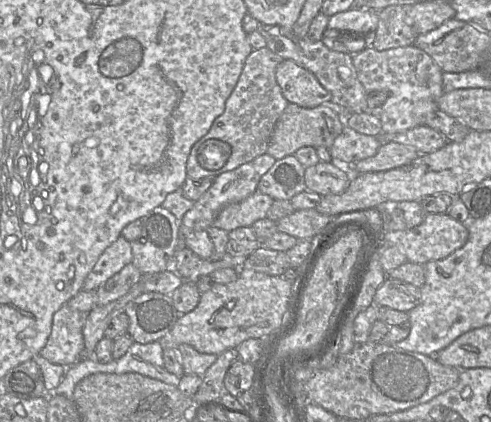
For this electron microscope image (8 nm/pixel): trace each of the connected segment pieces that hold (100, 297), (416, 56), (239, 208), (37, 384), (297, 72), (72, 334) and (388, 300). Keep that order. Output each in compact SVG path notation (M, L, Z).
M133 263L126 265L96 290L97 306L107 305L123 297L141 279L142 273Z
M415 45L377 51L366 47L352 56L359 81L367 92L383 90L388 93L380 109L379 119L383 133L400 133L425 125L439 110L438 100L443 93L443 71L434 60Z
M258 189L244 200L226 206L217 216L213 225L230 232L233 229L249 226L267 217L274 199Z
M33 359L12 368L3 378L7 393L22 399L48 396L40 366Z
M283 59L275 70L276 81L284 98L305 108L313 108L332 100L316 76L291 59Z
M63 305L53 316L51 334L40 356L64 367L75 365L83 358L85 316Z
M386 277L377 289L374 304L398 311L409 312L420 303L421 288L398 279Z

